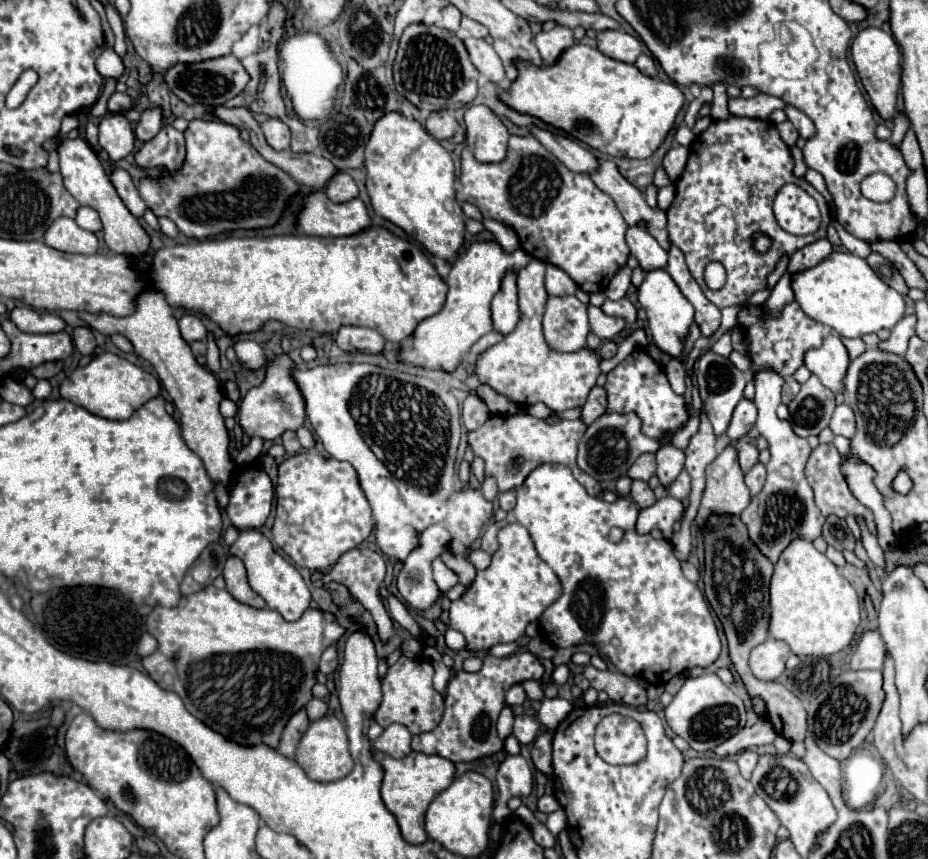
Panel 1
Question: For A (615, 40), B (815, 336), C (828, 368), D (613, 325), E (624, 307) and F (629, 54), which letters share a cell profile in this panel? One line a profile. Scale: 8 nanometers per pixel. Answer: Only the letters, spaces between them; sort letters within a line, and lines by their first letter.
A F
B
C
D
E

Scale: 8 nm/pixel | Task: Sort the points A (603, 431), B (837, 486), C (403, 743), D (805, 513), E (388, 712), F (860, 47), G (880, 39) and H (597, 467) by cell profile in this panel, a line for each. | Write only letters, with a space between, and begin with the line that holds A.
A H
B
C
D
E
F G

